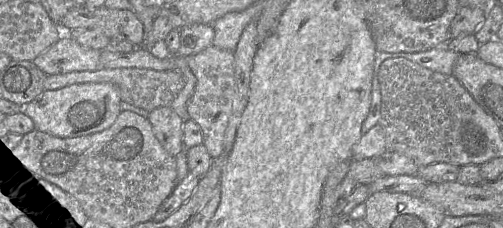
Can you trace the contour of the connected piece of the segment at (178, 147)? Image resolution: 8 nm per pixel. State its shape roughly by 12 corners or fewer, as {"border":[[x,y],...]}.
{"border":[[170,106],[148,119],[156,138],[175,158],[184,150],[184,120]]}

